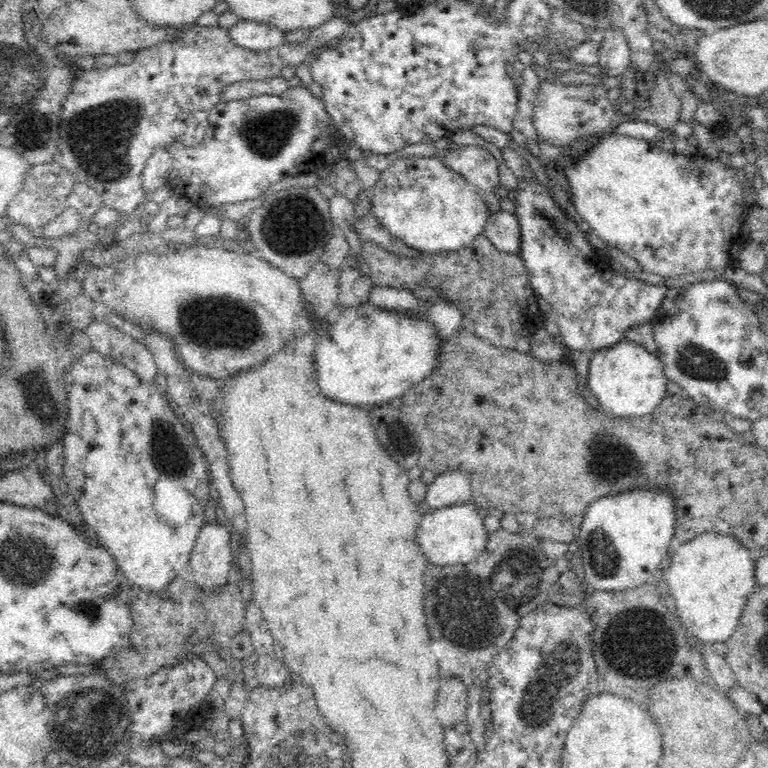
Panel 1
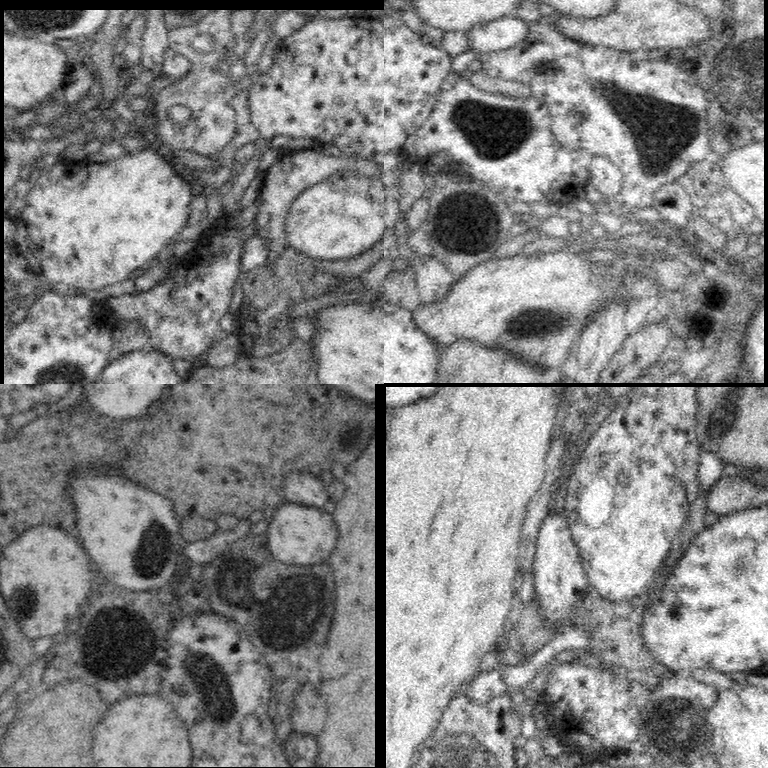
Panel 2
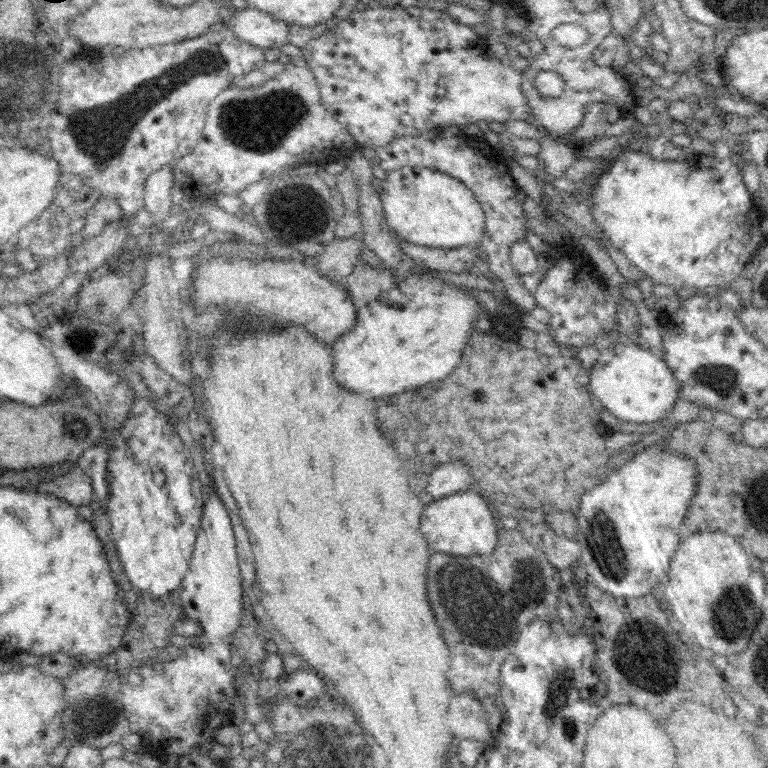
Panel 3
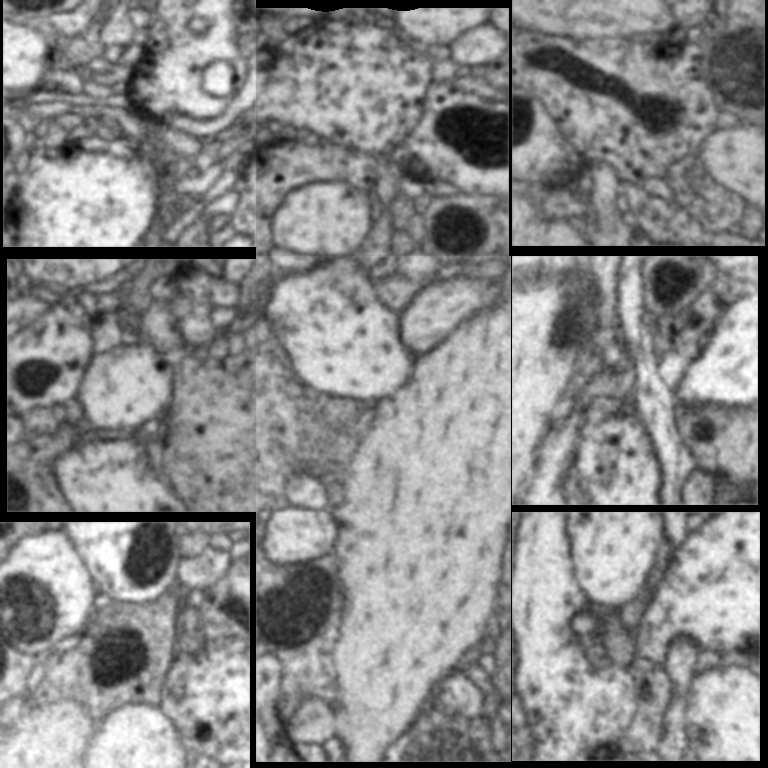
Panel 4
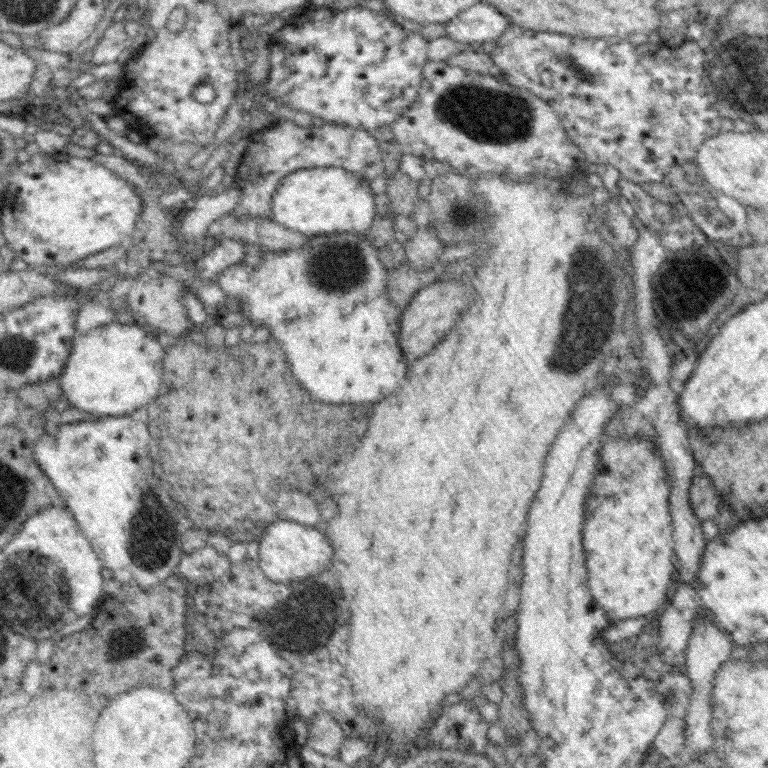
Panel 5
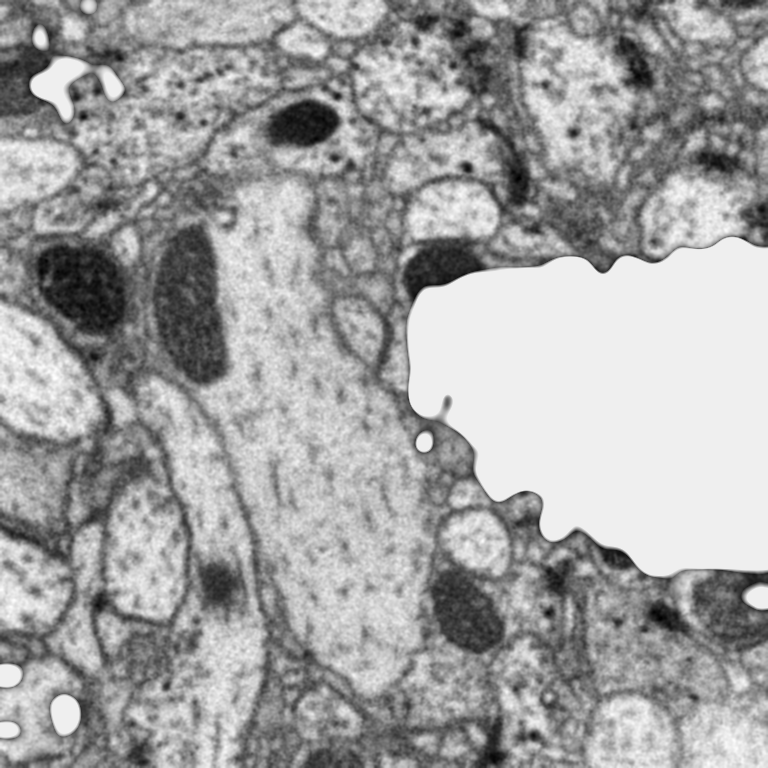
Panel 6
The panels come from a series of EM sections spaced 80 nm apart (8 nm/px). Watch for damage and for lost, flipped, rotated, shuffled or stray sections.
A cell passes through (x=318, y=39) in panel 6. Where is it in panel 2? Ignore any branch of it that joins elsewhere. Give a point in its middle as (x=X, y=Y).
(x=499, y=34)

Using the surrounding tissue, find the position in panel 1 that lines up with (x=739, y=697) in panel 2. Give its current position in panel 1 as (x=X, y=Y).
(x=30, y=694)

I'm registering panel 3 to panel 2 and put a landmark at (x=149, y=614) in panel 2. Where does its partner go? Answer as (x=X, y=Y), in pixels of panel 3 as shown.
(x=612, y=620)

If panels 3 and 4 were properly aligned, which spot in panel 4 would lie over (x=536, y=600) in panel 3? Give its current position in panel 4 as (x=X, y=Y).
(x=231, y=615)

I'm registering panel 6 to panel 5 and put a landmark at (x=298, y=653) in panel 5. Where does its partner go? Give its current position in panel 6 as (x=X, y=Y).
(x=477, y=652)

